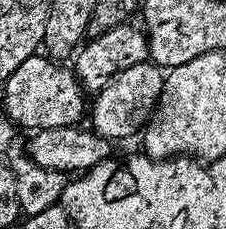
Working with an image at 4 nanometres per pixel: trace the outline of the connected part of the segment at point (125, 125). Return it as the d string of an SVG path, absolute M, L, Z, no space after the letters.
M142 61L128 70L121 71L94 98L95 105L89 111L89 123L95 133L110 141L135 136L142 130L155 112L156 103L163 93L165 75L162 68L151 61Z

